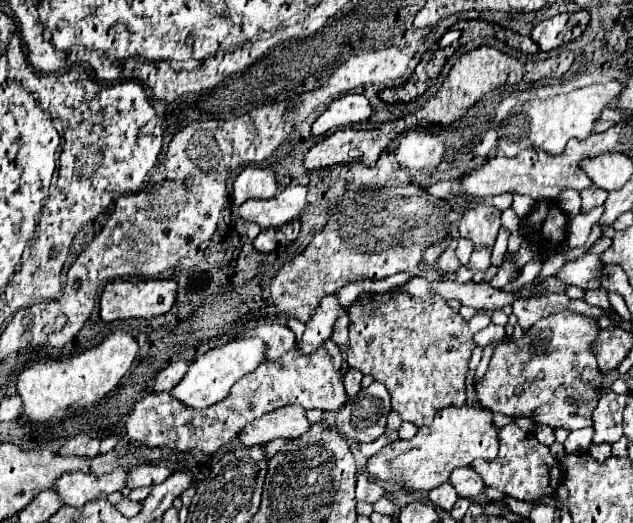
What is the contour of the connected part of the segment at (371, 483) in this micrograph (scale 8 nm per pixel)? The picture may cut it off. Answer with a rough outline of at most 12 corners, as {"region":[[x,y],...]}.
{"region":[[368,473],[358,475],[356,501],[376,503],[382,485]]}

